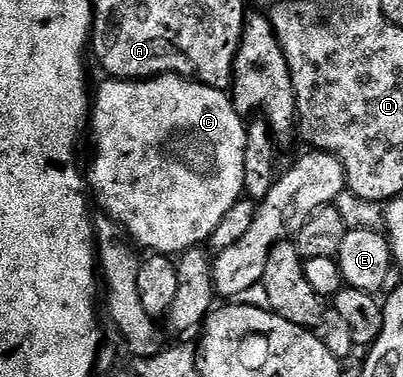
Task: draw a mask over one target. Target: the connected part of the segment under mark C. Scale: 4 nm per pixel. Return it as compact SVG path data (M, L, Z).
M150 76L146 80L108 78L105 81L97 92L95 89L94 103L90 108L90 136L92 132L92 144L96 147L96 153L92 156L92 169L89 172L87 169L86 180L95 203L97 200L104 207L101 209L113 220L118 221L141 249L149 248L147 251L152 254L179 254L187 248L195 248L211 241L214 230L218 230L218 222L222 222L226 210L230 210L230 206L237 204L244 196L244 151L248 129L245 117L232 104L231 95L200 84L196 80L188 80L184 76Z

